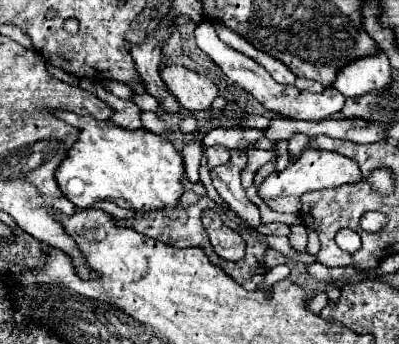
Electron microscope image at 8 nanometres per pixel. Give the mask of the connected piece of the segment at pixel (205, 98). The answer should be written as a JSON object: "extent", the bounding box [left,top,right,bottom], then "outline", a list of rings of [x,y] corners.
{"extent":[160,65,218,111],"outline":[[[166,65],[160,69],[160,77],[180,107],[188,111],[204,111],[218,97],[218,87],[208,77],[186,67]]]}

